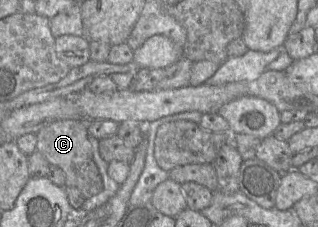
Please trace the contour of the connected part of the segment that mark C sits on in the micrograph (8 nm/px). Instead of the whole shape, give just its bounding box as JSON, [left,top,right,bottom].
[36,120,103,211]

